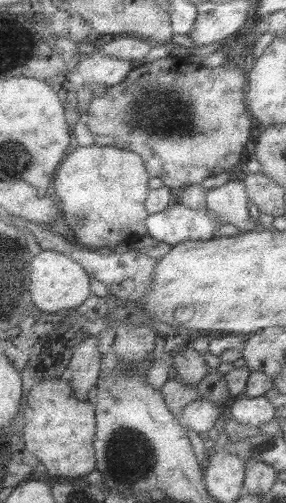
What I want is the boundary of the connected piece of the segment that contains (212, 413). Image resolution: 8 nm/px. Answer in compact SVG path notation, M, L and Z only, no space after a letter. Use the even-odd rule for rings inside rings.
M204 400L187 403L180 413L179 423L187 430L204 437L205 433L215 427L219 420L220 408Z

